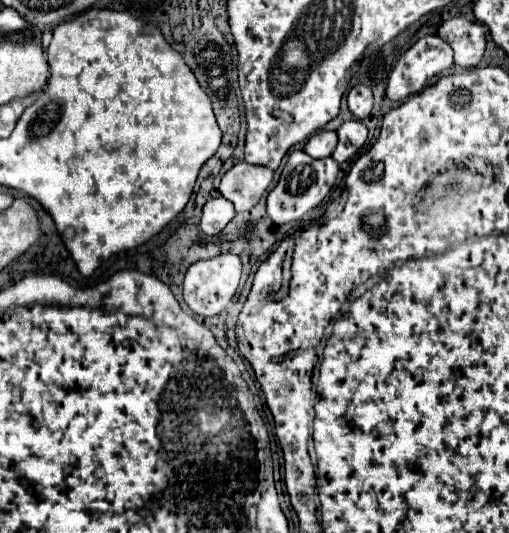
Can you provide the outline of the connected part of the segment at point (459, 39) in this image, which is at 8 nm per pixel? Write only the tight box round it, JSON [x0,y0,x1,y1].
[438,18,486,68]

